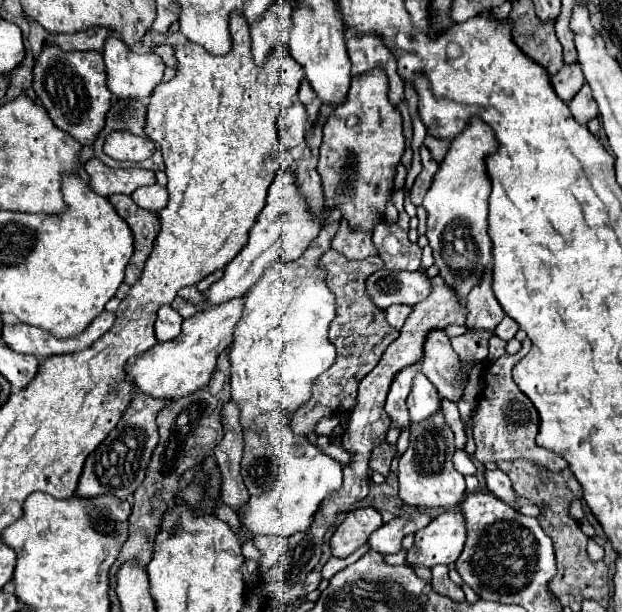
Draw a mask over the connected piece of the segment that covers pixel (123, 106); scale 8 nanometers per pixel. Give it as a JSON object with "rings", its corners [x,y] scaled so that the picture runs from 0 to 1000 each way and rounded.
{"rings":[[[199,160],[183,163],[174,186],[170,186],[170,206],[151,232],[151,255],[161,258],[177,275],[209,275],[212,265],[190,265],[190,261],[174,258],[170,252],[164,252],[164,235],[167,235],[167,225],[180,212],[206,212],[219,222],[238,225],[232,216],[232,206],[235,206],[235,170],[232,170],[232,163],[225,163],[225,160],[222,163],[199,163]]]}

